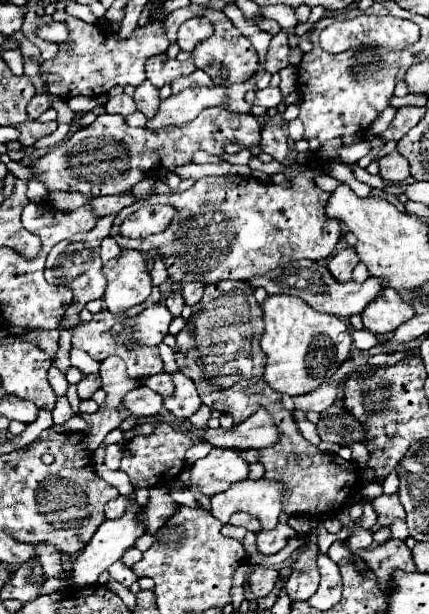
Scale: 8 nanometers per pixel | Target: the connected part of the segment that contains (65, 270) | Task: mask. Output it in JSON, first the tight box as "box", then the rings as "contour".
{"box":[45,251,107,325],"contour":[[[51,251],[47,269],[45,269],[45,279],[49,283],[55,285],[67,285],[73,289],[73,303],[69,305],[67,313],[65,313],[65,321],[69,325],[77,325],[79,323],[79,313],[85,309],[85,305],[91,299],[101,299],[107,287],[107,279],[103,275],[103,263],[97,255],[97,251],[93,251],[95,257],[91,259],[83,259],[83,261],[75,261],[73,265],[61,265],[55,267],[55,259],[57,259],[57,251]]]}

